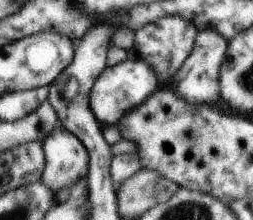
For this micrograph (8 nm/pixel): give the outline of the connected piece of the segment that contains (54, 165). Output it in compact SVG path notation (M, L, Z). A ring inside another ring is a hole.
M58 126L42 143L46 155L42 182L56 194L87 178L91 156L86 145L73 132Z

